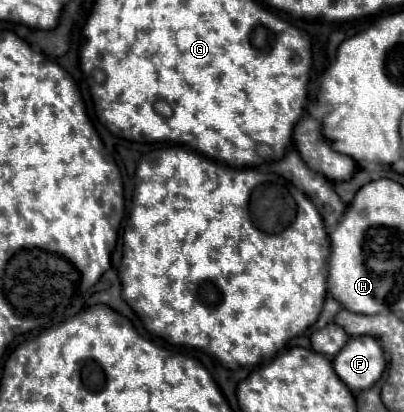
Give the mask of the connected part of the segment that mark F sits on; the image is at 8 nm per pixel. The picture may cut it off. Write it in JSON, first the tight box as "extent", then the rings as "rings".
{"extent":[333,336,385,392],"rings":[[[373,336],[349,338],[349,342],[333,358],[333,368],[349,386],[349,390],[359,392],[371,388],[385,370],[385,358],[379,340]]]}

